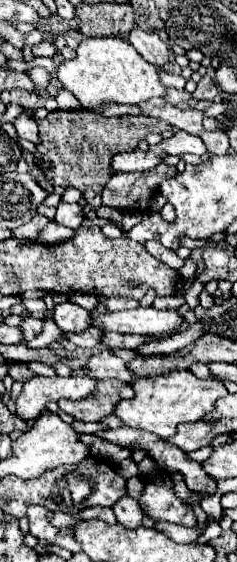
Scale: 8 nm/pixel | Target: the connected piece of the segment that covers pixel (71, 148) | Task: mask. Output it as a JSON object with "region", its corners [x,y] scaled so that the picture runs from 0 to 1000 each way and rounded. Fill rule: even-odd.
{"region":[[[219,198],[194,212],[160,215],[169,251],[152,254],[143,290],[186,304],[203,326],[253,333],[312,333],[346,343],[388,375],[414,375],[422,351],[447,322],[481,311],[473,279],[506,269],[574,265],[582,254],[633,237],[684,237],[684,215],[641,208],[439,208],[338,198]]]}

